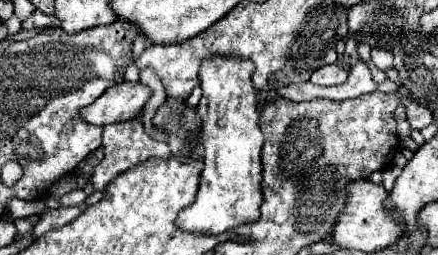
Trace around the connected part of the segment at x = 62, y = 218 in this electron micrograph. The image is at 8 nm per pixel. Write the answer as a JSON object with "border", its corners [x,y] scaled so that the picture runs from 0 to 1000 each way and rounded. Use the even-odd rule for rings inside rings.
{"border":[[[187,796],[187,804],[137,812],[137,820],[128,820],[128,827],[105,827],[105,835],[91,851],[87,882],[78,890],[78,929],[91,929],[91,922],[100,922],[100,914],[114,906],[114,898],[146,890],[151,875],[160,875],[164,859],[174,859],[174,851],[178,851],[196,812],[201,812],[201,804]]]}

